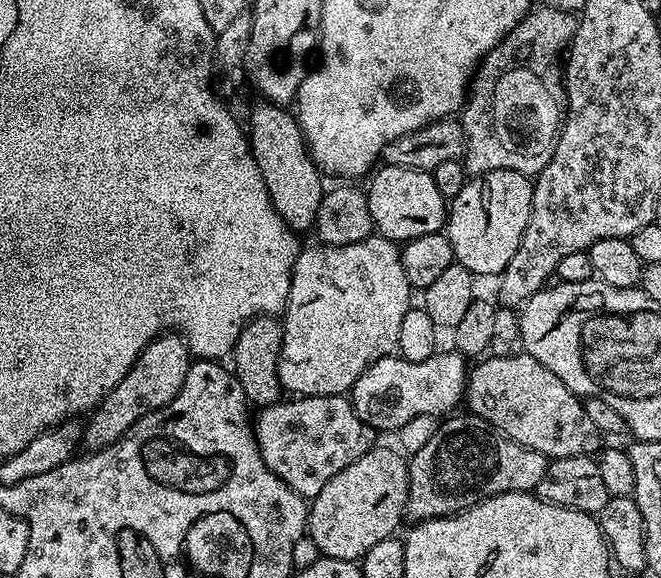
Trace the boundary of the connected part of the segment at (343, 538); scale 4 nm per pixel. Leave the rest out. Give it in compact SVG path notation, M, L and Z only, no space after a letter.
M373 446L358 462L350 462L346 470L338 470L318 494L311 497L308 510L306 535L318 546L321 556L359 561L378 542L389 539L392 532L403 521L408 507L408 460L400 457L399 451L391 452L388 448Z

